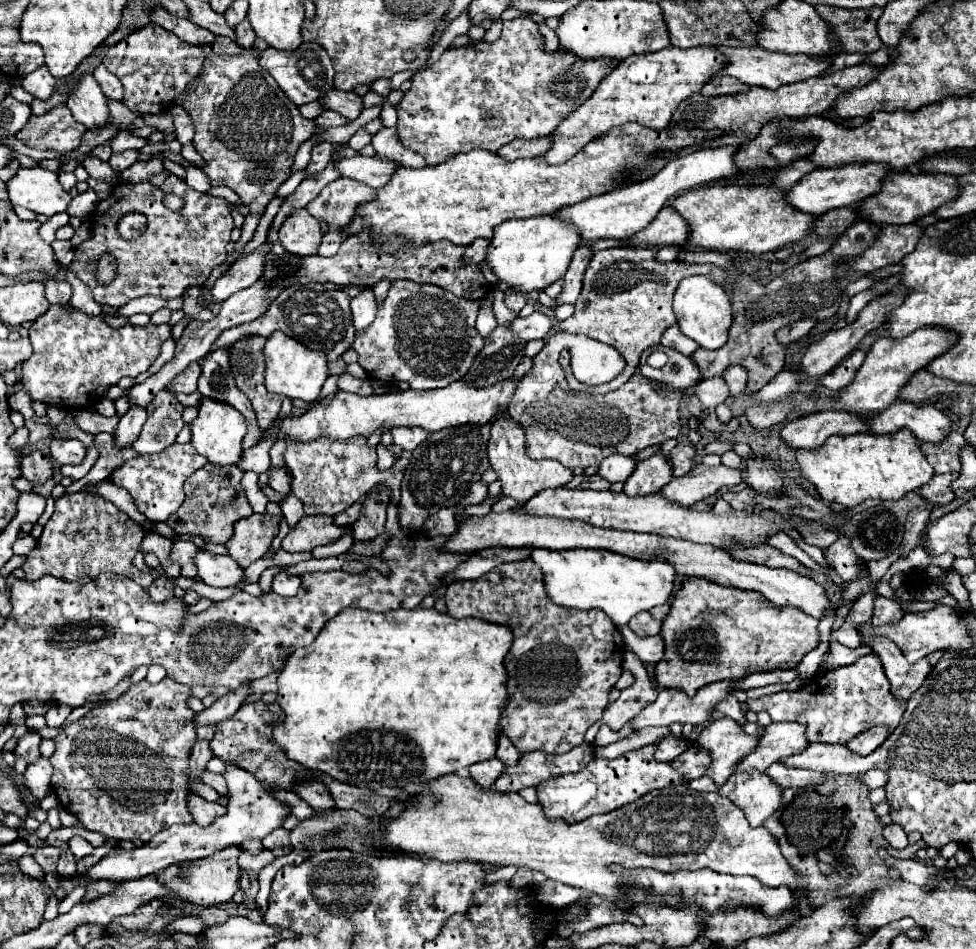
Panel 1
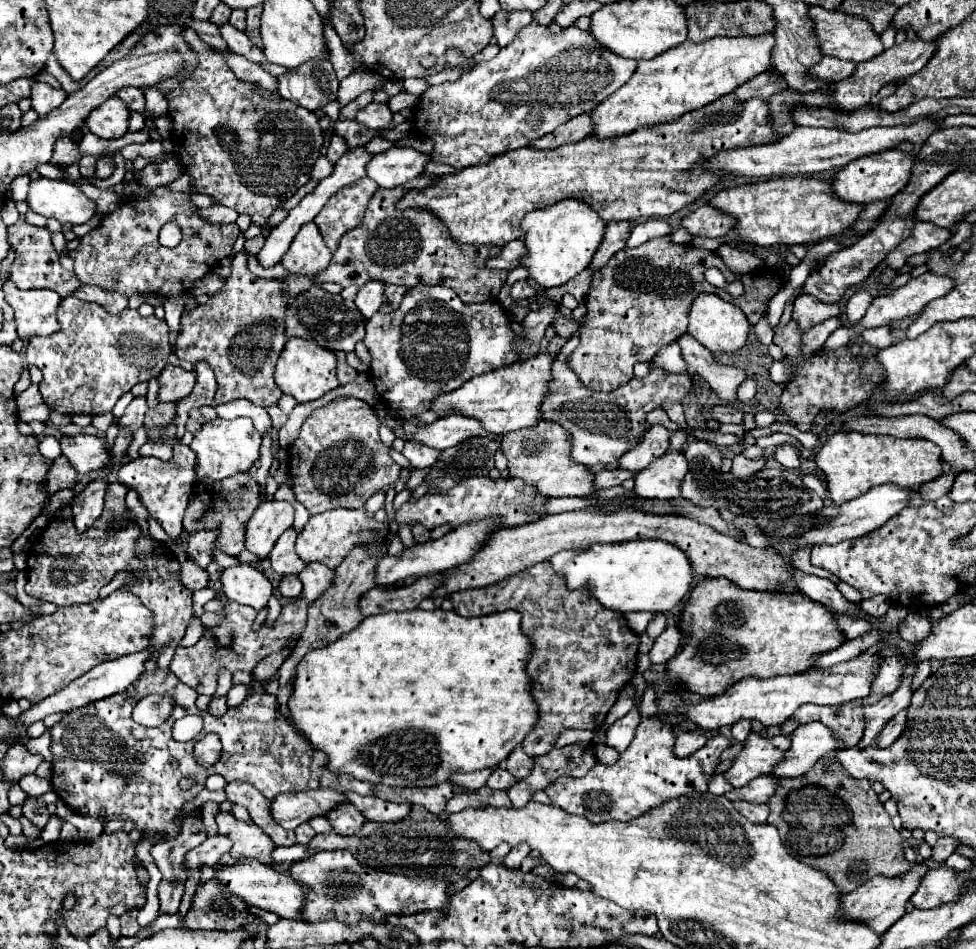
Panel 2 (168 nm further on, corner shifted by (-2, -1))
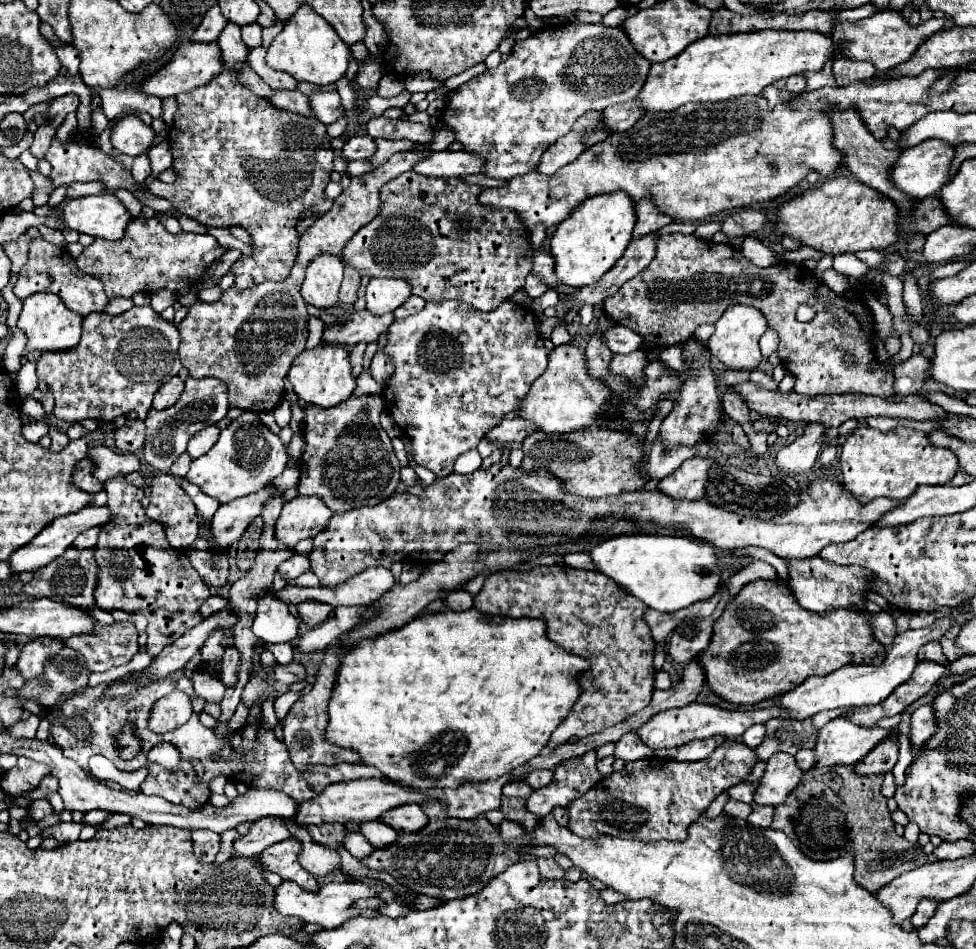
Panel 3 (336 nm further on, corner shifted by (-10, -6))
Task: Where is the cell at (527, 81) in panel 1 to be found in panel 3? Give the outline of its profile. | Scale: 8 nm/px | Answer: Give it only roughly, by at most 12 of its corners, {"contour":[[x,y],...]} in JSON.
{"contour":[[562,22],[450,92],[484,174],[534,170],[578,116],[634,100],[620,26]]}

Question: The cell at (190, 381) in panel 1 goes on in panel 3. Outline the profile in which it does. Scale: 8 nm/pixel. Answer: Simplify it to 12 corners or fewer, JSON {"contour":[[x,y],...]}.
{"contour":[[178,376],[160,386],[152,408],[166,410],[184,390]]}

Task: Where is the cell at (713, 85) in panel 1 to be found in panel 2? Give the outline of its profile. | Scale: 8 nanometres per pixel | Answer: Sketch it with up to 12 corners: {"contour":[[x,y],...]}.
{"contour":[[756,75],[738,85],[734,95],[740,101],[752,97],[768,99],[786,89],[774,75]]}

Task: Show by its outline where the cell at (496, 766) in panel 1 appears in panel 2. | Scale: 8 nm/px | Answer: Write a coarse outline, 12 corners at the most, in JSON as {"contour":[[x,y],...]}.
{"contour":[[502,765],[492,769],[486,785],[490,789],[510,789],[516,777]]}

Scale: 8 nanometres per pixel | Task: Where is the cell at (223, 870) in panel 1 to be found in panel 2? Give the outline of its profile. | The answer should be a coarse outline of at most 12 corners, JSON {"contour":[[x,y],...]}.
{"contour":[[260,861],[220,865],[228,893],[298,919],[304,887]]}

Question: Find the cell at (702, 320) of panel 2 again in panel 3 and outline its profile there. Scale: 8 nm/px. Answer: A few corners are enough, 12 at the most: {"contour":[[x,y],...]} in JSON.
{"contour":[[734,304],[708,348],[730,370],[756,370],[764,314]]}

